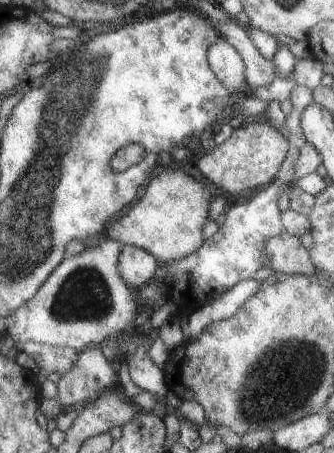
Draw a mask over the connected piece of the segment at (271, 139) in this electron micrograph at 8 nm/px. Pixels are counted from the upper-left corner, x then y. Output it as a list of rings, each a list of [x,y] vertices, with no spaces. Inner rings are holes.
[[[243,123],[235,127],[221,144],[209,144],[207,154],[195,165],[222,193],[239,193],[243,189],[266,186],[275,177],[288,150],[287,140],[267,123]]]

